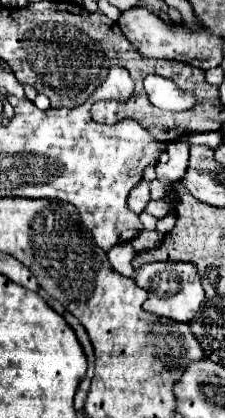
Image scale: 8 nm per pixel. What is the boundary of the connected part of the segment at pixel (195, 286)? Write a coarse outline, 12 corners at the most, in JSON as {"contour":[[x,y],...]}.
{"contour":[[193,263],[127,273],[149,293],[143,309],[189,323],[205,293]]}

